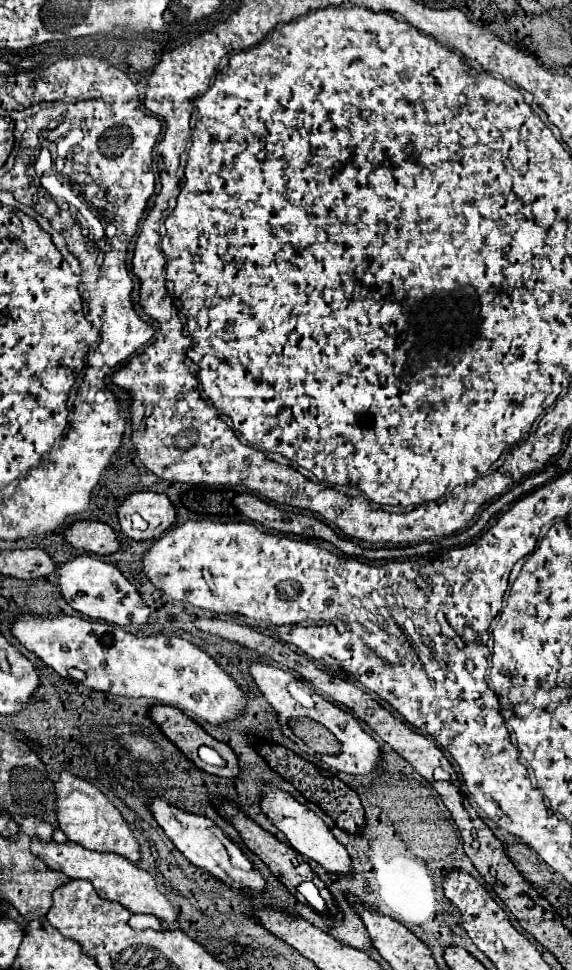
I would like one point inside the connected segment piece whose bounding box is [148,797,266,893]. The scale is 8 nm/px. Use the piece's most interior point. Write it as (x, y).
(196, 837)

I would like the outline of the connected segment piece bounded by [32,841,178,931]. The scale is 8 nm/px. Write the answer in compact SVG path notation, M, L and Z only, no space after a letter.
M32 841L32 851L36 857L40 857L48 867L66 873L72 879L86 879L94 885L96 893L102 899L116 901L130 913L148 913L160 919L162 929L172 929L172 923L178 923L178 913L172 909L170 901L156 889L156 883L152 875L142 871L140 867L132 865L128 859L116 855L116 853L96 853L96 851L86 851L84 847L76 843L42 843L42 841Z

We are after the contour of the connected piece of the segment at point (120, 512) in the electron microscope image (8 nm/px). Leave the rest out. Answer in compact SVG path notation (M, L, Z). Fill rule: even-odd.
M154 491L132 493L116 507L116 515L122 533L136 541L150 541L162 535L166 529L170 529L176 521L176 511L168 501L168 497ZM134 513L140 513L142 519L148 523L146 531L136 531L130 527L130 517Z

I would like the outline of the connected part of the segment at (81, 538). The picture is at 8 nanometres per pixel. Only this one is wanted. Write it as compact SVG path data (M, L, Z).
M74 521L64 531L64 541L76 549L96 555L108 555L120 549L114 529L100 521Z

